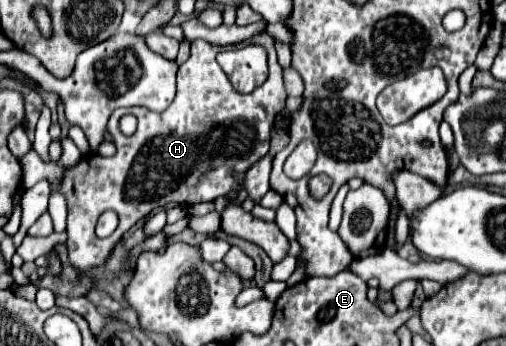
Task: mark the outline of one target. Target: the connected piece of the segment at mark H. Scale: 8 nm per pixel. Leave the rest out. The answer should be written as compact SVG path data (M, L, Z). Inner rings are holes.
M257 35L253 41L259 41L269 57L269 77L253 93L245 95L235 91L217 63L219 51L237 49L245 43L221 47L197 39L191 43L191 57L177 71L177 95L165 111L157 113L147 107L121 107L113 111L107 129L117 147L115 155L103 157L89 153L75 165L63 169L55 189L67 199L69 263L79 273L105 265L123 233L153 209L171 203L189 207L241 191L241 183L235 175L245 173L269 151L269 127L273 127L273 115L285 107L287 97L283 67L277 61L273 39L269 35ZM125 113L133 113L139 121L131 137L121 135L117 129L119 117ZM225 167L235 173L225 173ZM109 209L119 215L119 225L113 235L99 239L95 225L99 215Z

